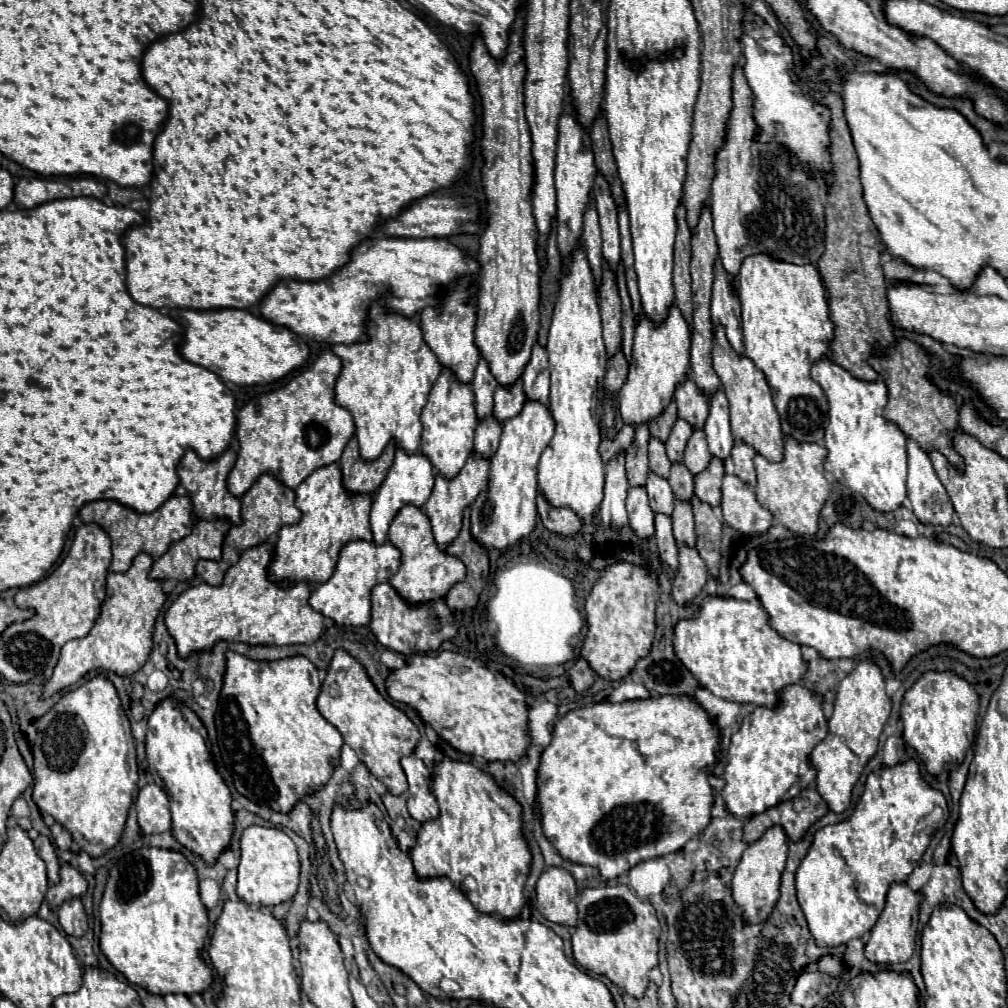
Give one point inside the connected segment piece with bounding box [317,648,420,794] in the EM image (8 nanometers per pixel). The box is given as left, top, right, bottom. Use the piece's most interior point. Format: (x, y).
(380, 733)

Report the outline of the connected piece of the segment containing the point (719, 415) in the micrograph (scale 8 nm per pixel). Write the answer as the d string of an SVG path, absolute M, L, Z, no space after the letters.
M718 388L710 396L710 414L706 418L704 432L706 432L706 440L708 440L710 454L716 454L718 458L724 460L730 454L730 450L732 450L734 438L730 434L728 400L726 400L722 388Z

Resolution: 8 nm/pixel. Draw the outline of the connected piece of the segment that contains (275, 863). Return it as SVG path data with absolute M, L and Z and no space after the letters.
M256 824L248 826L240 838L240 852L242 858L237 867L236 892L242 902L274 906L284 900L290 900L296 894L300 862L296 846L284 830Z

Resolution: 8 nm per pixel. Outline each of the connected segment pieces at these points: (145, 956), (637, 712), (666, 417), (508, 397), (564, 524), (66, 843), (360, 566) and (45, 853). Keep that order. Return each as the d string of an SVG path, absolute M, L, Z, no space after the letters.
M144 846L144 848L138 848L132 856L122 856L112 868L110 868L110 874L108 874L108 882L106 882L106 890L104 890L104 896L102 896L102 902L100 902L100 922L102 922L102 932L100 932L100 948L102 952L106 954L106 958L110 960L110 964L122 972L128 982L132 984L138 984L142 988L146 988L148 992L154 992L154 994L170 994L170 992L178 992L178 994L198 994L198 992L204 992L210 982L212 982L212 970L206 966L206 962L202 960L200 952L204 948L204 938L208 936L208 916L206 916L206 906L202 904L200 900L200 894L198 894L198 876L196 876L196 870L194 866L186 860L186 856L182 852L176 852L176 850L168 850L168 848L152 848L152 846Z
M688 694L680 696L658 696L658 698L646 698L646 700L628 700L628 702L594 702L592 706L570 710L564 718L560 718L552 732L552 742L544 750L540 768L538 768L538 802L540 802L540 814L542 814L542 828L546 838L552 842L552 846L568 860L590 864L600 868L604 880L612 880L620 876L622 872L630 870L634 864L666 856L672 852L678 852L684 848L688 840L702 834L702 830L710 824L710 810L714 804L714 788L710 784L710 772L708 766L716 760L716 750L720 748L720 728L714 722L714 718Z
M672 400L672 402L664 408L664 412L658 414L658 416L648 424L650 436L660 438L660 440L664 442L664 440L668 438L668 434L670 434L670 428L672 428L674 420L676 420L676 402Z
M518 378L514 384L510 386L502 386L498 384L496 394L494 394L494 414L496 418L500 418L500 422L516 416L520 412L520 406L524 404L526 396L522 390L522 378Z
M542 492L538 494L538 514L540 514L544 526L550 532L558 532L558 534L564 534L564 536L576 534L580 530L580 526L582 526L582 520L576 516L576 512L572 508L568 508L568 506L554 508L544 498Z
M56 822L50 830L52 830L54 842L56 842L56 846L58 846L60 850L70 850L70 848L72 848L72 842L74 842L74 840L72 840L72 834L70 834L62 824Z
M354 540L348 542L340 550L340 558L336 564L334 574L316 586L316 590L310 596L310 606L324 616L336 620L340 626L366 626L370 622L370 592L376 584L388 582L400 568L402 564L402 554L400 550L390 544L376 544L376 542L366 542L366 540Z
M40 834L40 836L34 840L34 846L36 846L38 856L46 862L48 880L50 880L50 882L58 882L58 866L60 866L60 862L58 862L58 856L56 856L56 852L54 852L54 846L52 846L50 838Z

